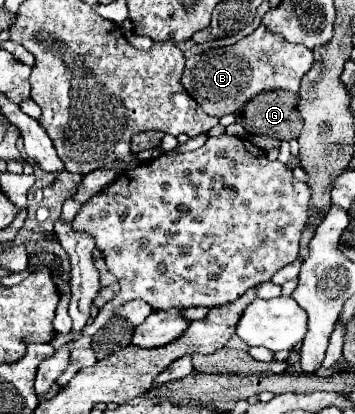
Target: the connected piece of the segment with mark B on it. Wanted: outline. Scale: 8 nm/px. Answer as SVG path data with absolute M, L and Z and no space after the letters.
M260 24L252 34L244 36L236 44L192 54L186 60L182 84L208 116L222 118L226 114L234 114L244 102L252 100L264 90L282 88L298 92L300 80L310 70L312 60L312 50L302 44L292 44Z

